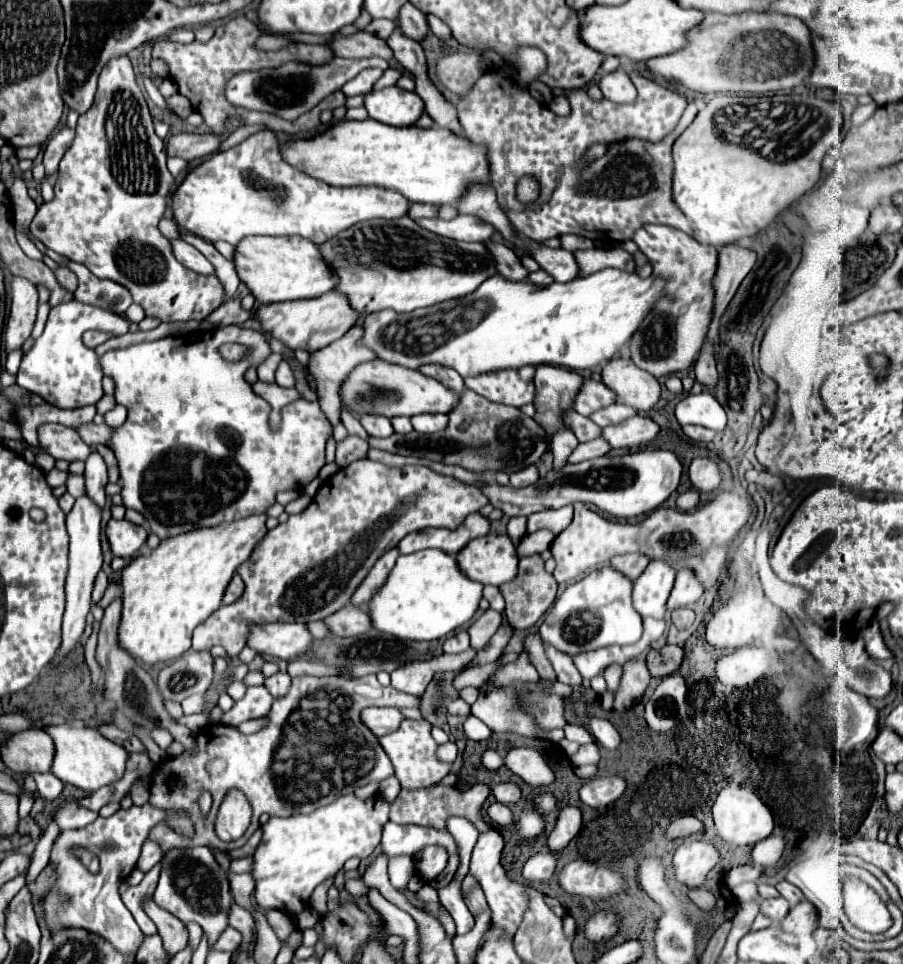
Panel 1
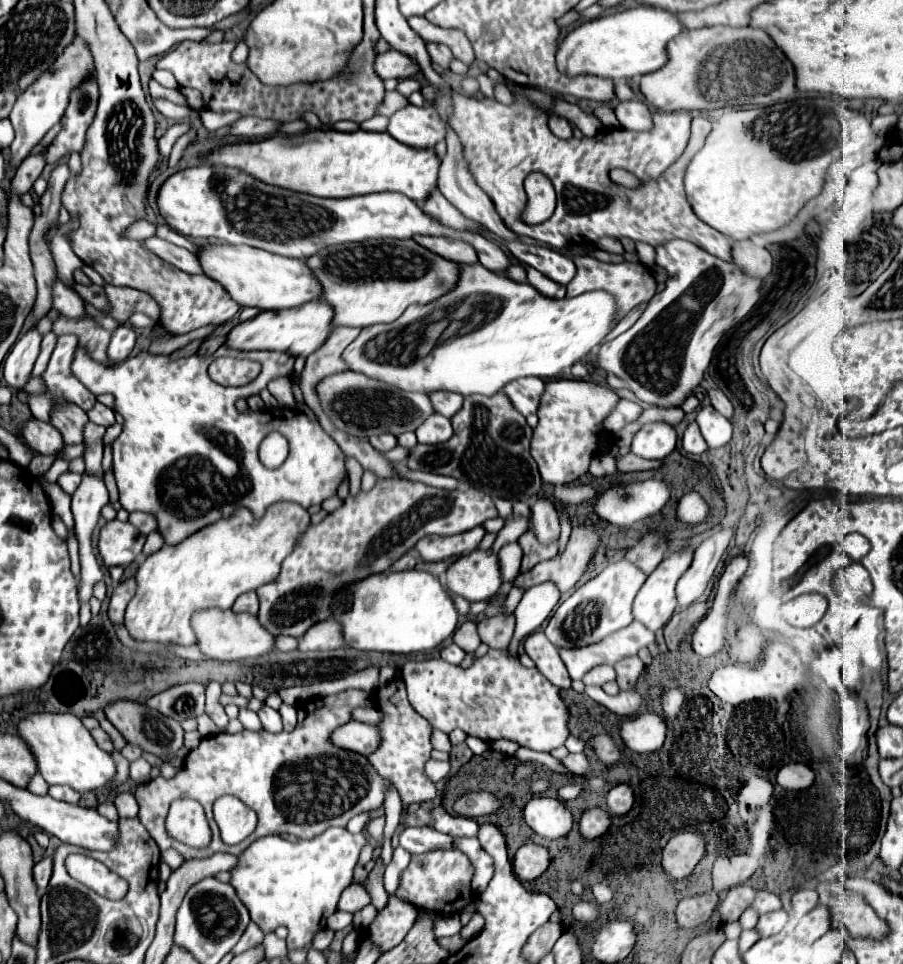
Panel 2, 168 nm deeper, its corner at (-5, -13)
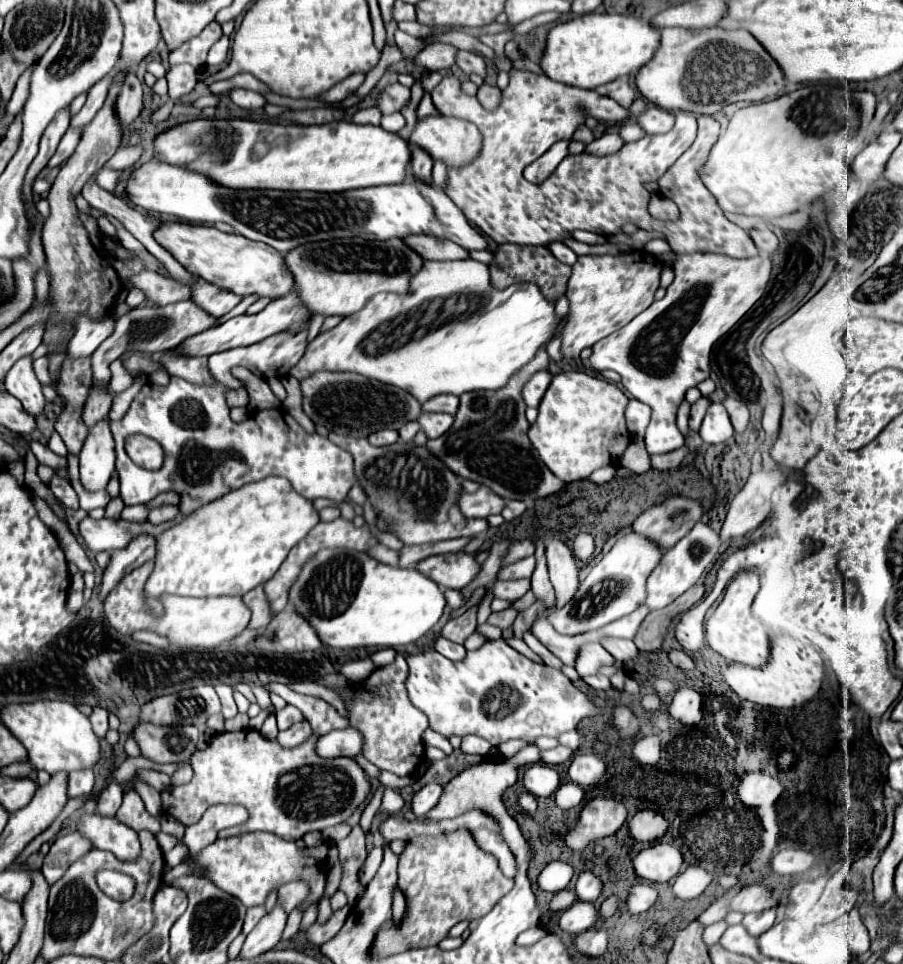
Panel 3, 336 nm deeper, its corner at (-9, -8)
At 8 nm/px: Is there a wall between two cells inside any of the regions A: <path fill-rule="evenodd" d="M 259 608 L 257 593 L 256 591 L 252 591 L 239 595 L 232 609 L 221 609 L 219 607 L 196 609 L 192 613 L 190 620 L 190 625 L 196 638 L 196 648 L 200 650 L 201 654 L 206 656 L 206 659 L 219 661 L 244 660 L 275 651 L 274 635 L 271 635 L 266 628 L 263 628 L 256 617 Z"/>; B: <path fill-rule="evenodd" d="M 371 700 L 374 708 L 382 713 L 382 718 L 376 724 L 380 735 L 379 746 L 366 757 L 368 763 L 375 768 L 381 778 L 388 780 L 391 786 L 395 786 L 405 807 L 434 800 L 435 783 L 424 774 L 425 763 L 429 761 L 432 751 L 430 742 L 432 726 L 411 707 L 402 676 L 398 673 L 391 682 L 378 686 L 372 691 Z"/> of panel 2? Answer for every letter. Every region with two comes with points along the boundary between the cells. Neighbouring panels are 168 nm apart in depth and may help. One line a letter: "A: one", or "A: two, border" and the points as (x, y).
A: two, border (231, 609), (236, 612), (247, 611), (255, 616)
B: one

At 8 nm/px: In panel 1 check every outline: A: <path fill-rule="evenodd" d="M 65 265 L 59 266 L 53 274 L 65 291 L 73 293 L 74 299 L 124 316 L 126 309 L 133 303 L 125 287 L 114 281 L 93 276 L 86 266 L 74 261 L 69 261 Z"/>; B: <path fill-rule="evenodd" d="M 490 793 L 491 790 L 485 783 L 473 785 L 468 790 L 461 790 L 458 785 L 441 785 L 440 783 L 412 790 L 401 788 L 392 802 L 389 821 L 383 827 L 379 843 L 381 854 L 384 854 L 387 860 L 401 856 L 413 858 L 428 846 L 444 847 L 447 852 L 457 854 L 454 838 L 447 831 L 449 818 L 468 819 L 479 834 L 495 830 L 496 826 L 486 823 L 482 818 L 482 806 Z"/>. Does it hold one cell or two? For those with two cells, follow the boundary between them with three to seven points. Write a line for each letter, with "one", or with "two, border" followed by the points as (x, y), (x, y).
A: two, border (64, 266), (77, 280), (73, 293)
B: two, border (389, 821), (418, 825), (446, 830)

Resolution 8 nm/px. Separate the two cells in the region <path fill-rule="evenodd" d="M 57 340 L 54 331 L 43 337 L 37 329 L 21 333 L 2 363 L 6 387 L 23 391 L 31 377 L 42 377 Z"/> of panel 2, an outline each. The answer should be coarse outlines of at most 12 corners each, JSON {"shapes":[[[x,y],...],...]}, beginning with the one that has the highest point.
{"shapes":[[[37,329],[19,335],[2,363],[6,387],[23,391],[39,357]],[[51,331],[42,337],[31,377],[42,377],[57,345]]]}

